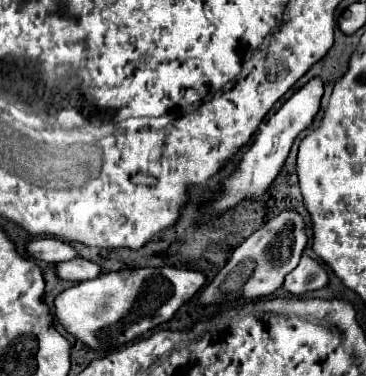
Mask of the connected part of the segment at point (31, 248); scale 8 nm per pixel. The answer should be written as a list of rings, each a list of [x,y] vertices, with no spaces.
[[[37,238],[25,244],[25,250],[31,258],[43,260],[43,262],[63,262],[71,260],[77,256],[77,252],[67,244],[57,238]]]

